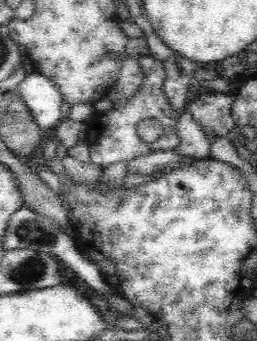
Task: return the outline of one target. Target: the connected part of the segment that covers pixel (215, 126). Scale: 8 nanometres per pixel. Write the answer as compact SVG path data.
M212 92L187 102L183 109L191 113L210 144L215 135L225 136L235 127L231 114L233 100L235 95Z

